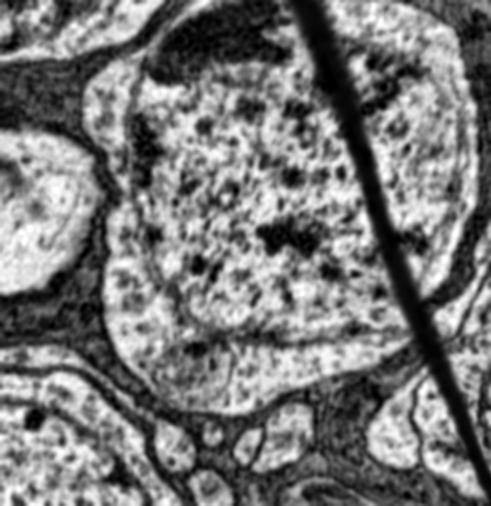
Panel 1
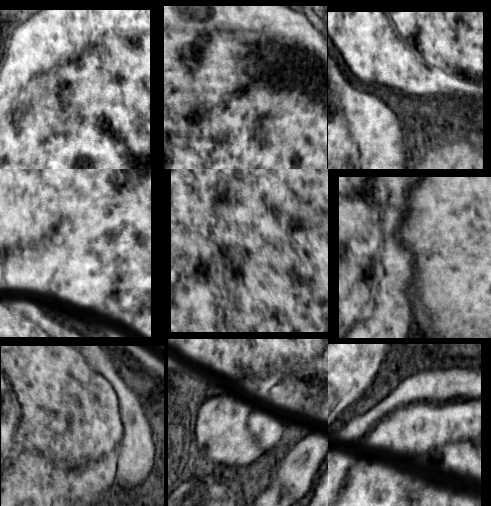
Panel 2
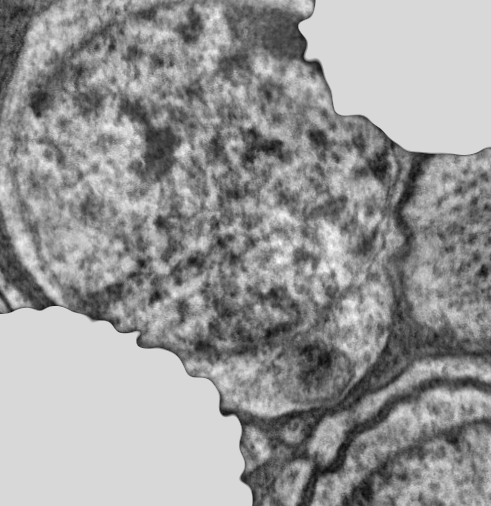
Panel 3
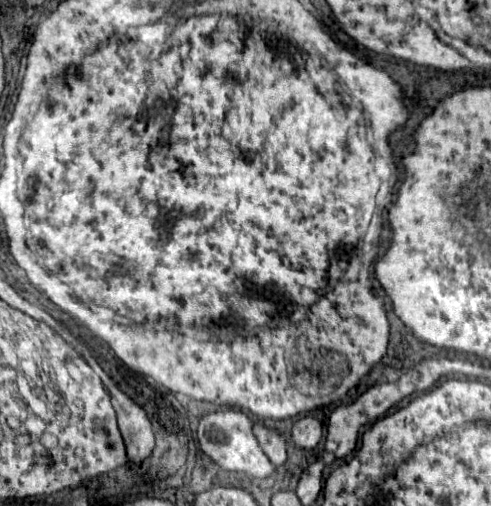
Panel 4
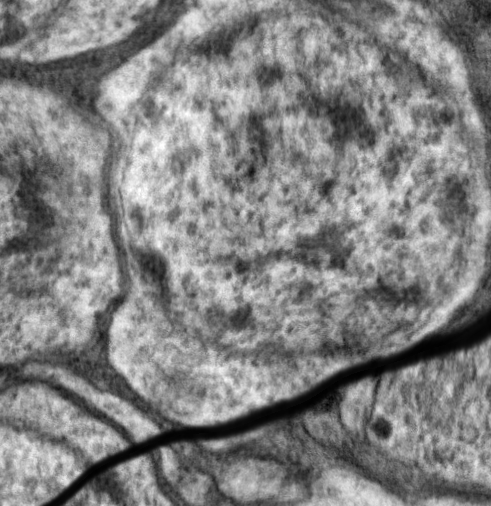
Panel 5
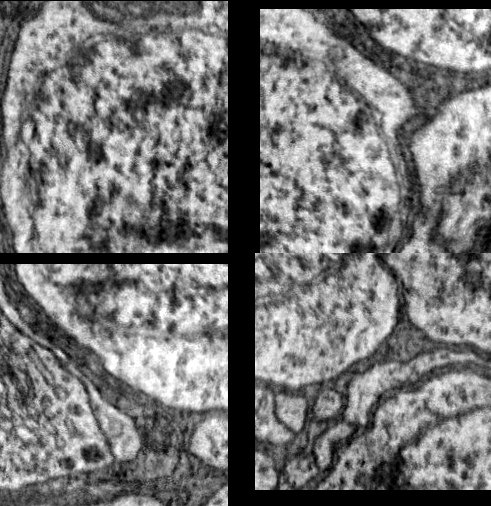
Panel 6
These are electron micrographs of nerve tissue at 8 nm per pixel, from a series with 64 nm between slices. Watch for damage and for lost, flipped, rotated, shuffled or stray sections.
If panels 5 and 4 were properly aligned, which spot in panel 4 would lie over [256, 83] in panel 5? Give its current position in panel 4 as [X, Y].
[246, 83]

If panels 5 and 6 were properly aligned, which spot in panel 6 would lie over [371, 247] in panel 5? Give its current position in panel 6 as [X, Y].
[118, 226]

